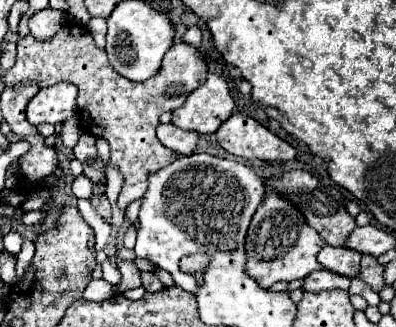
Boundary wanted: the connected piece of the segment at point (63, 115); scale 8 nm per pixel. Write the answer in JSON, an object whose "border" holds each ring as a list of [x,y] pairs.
{"border":[[[57,83],[41,89],[33,101],[27,105],[27,121],[31,125],[39,123],[63,123],[77,113],[75,105],[77,89],[71,83]]]}

